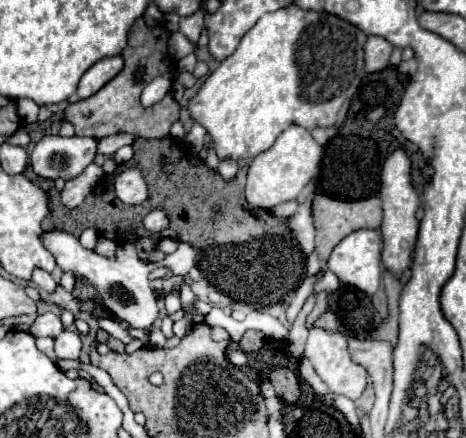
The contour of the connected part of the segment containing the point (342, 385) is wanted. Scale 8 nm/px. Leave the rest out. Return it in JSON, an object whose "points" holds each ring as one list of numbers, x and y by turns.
{"points":[[312,328,310,338,306,342,304,356,310,360,316,374,322,378,322,382,328,386,332,394,346,396,350,400,356,400,362,396,366,388,366,370,352,360,350,350,348,350,348,340,342,332,328,332,324,328]]}

